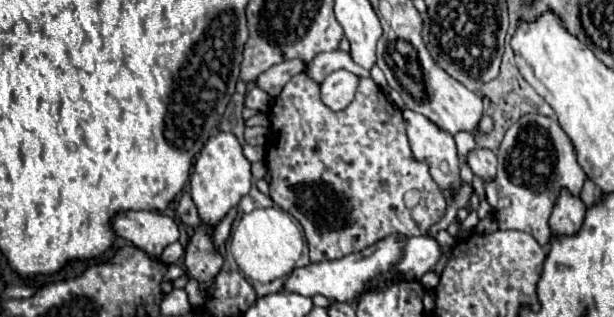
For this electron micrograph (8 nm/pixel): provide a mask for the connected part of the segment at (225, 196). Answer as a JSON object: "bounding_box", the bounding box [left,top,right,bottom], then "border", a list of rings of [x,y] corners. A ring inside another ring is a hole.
{"bounding_box":[190,132,252,226],"border":[[[226,132],[212,136],[202,148],[194,164],[194,172],[190,176],[190,196],[198,208],[200,220],[208,226],[216,226],[228,214],[228,210],[238,206],[240,198],[248,194],[250,186],[252,186],[250,162],[244,158],[242,146],[236,140],[236,136]]]}

